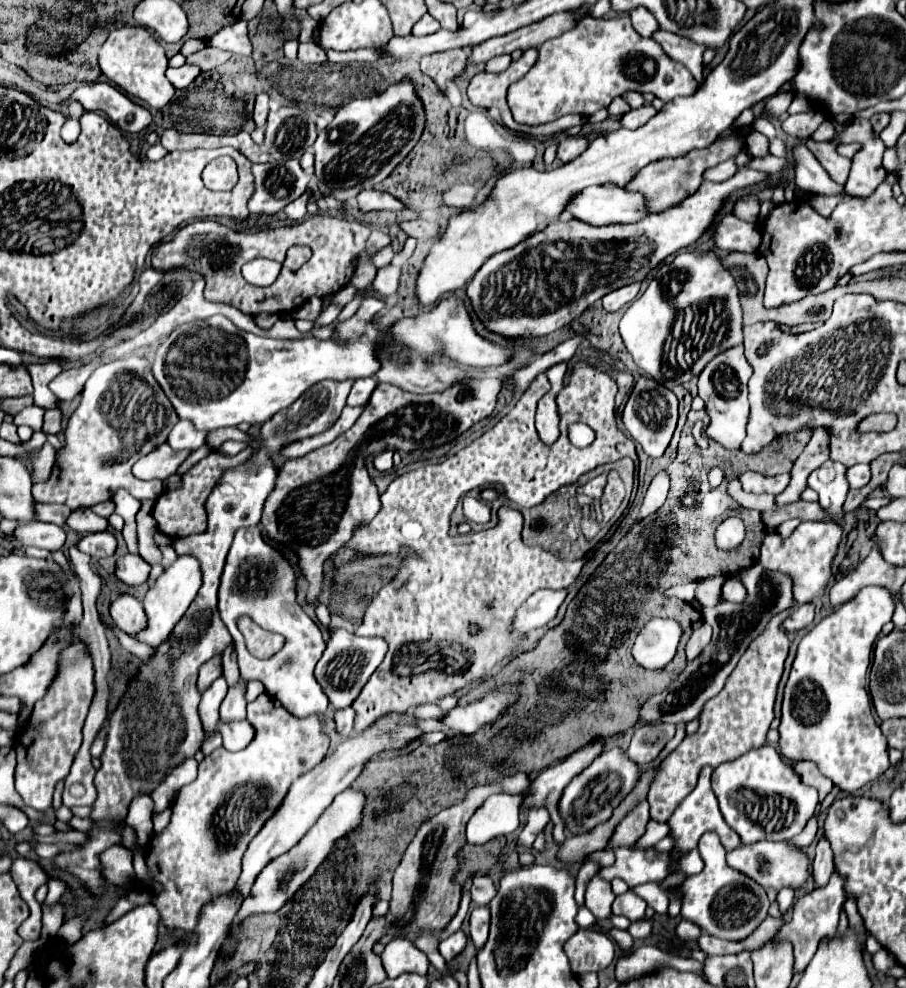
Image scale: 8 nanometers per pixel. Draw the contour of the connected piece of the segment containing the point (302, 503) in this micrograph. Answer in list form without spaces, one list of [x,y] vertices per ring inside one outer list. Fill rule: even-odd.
[[[471,379],[471,383],[459,383],[459,387],[451,387],[451,391],[443,391],[443,393],[435,393],[435,395],[431,395],[431,393],[429,395],[411,395],[395,385],[379,383],[371,395],[367,409],[363,411],[363,415],[355,421],[355,425],[349,431],[339,435],[333,443],[307,453],[305,457],[289,459],[289,461],[277,465],[275,487],[265,501],[261,529],[271,541],[275,541],[281,547],[291,549],[297,555],[301,575],[311,583],[309,601],[315,601],[319,595],[323,561],[329,555],[337,553],[337,549],[351,537],[353,527],[371,521],[373,515],[379,513],[379,509],[381,509],[381,495],[367,471],[367,457],[383,453],[385,449],[413,451],[413,449],[421,449],[421,447],[423,449],[439,447],[447,441],[453,441],[463,431],[467,431],[473,423],[477,423],[493,413],[499,391],[501,391],[501,379]]]

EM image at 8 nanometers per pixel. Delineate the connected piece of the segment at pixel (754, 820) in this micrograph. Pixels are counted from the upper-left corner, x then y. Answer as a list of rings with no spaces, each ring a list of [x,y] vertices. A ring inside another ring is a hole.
[[[763,745],[759,749],[753,749],[733,761],[721,763],[713,771],[713,791],[719,801],[719,809],[727,821],[727,825],[739,833],[743,843],[755,843],[761,839],[769,841],[781,841],[791,839],[803,831],[809,817],[815,813],[819,803],[819,793],[815,787],[809,787],[801,781],[801,777],[795,773],[795,765],[779,755],[779,751],[771,745]],[[765,791],[773,791],[773,795],[787,797],[795,805],[795,821],[791,825],[777,823],[775,827],[769,827],[767,821],[761,823],[759,815],[765,805]]]

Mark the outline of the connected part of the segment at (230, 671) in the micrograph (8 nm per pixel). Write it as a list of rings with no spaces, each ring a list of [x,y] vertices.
[[[229,645],[225,651],[223,651],[223,677],[227,679],[229,687],[237,685],[239,683],[239,669],[237,669],[237,663],[235,663],[235,651],[233,651],[233,645]]]

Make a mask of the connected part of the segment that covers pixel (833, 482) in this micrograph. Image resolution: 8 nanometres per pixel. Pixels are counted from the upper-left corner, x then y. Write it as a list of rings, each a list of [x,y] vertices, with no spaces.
[[[825,461],[821,467],[811,471],[809,487],[819,493],[819,503],[829,513],[825,521],[841,521],[841,505],[849,493],[849,483],[845,477],[847,467],[843,463]]]

